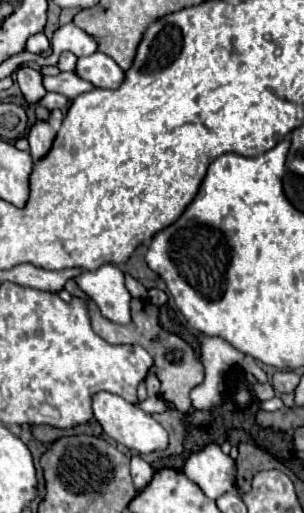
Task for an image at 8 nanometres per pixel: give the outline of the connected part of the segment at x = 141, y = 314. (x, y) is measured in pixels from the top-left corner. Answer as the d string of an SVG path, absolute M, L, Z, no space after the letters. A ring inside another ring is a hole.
M133 300L131 302L131 312L133 312L133 322L129 326L121 326L115 324L111 320L107 320L105 316L101 316L99 308L95 302L89 302L89 310L91 310L91 320L93 320L93 330L107 340L109 344L139 344L141 348L145 348L153 360L155 360L155 368L157 368L157 378L161 382L161 398L167 400L169 404L175 406L177 412L181 414L189 414L191 410L191 400L189 400L189 392L203 382L203 364L195 358L193 348L181 340L175 334L165 332L159 326L159 308L153 306L149 300Z

